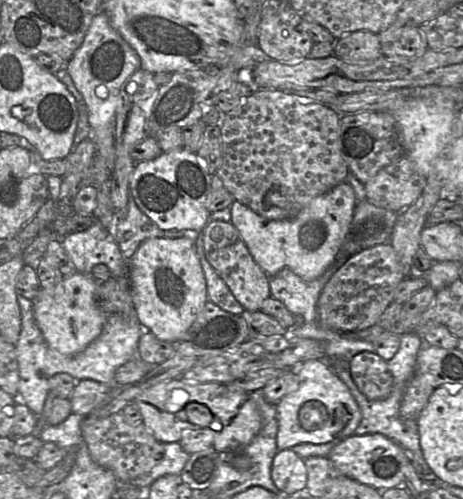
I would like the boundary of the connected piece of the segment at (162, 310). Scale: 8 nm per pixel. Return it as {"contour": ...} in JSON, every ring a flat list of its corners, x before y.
{"contour":[[189,237,150,238,139,245,127,262,138,322,160,340,177,341,192,326,208,300,206,279,195,241]]}

